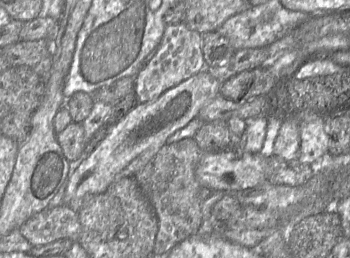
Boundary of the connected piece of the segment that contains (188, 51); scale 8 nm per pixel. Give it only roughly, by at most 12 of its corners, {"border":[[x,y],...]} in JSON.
{"border":[[166,25],[134,77],[138,103],[206,68],[202,34]]}

